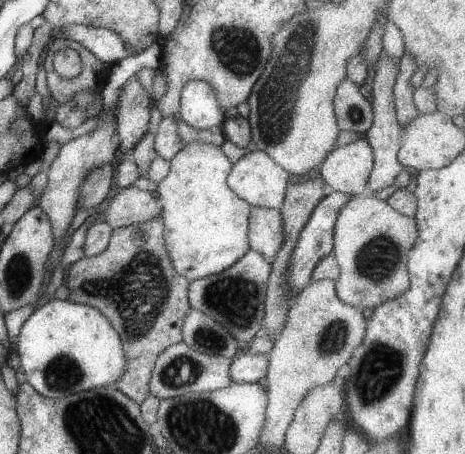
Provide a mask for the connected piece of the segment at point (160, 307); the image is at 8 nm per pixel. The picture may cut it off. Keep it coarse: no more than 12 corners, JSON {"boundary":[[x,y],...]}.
{"boundary":[[161,215],[116,228],[63,274],[128,359],[112,383],[138,406],[181,342],[189,282]]}

